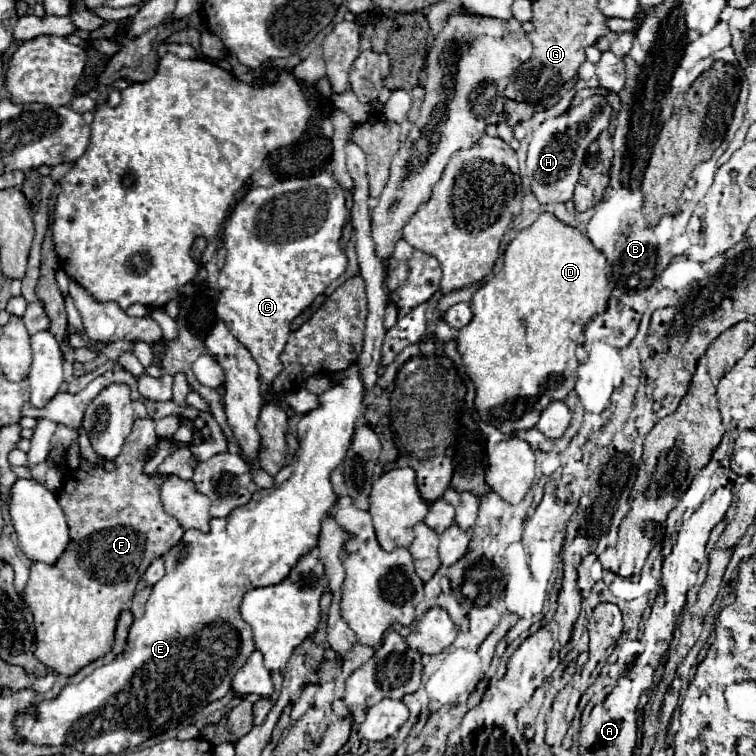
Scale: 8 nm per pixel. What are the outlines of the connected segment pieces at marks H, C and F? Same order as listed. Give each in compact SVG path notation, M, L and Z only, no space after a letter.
M592 96L586 98L580 106L542 122L540 128L534 130L528 148L526 168L528 178L532 180L532 192L540 204L556 204L572 200L574 186L578 182L580 168L586 156L586 148L608 126L610 114L612 114L610 104L602 96Z
M316 174L310 178L282 180L270 188L252 188L244 200L236 204L226 222L224 246L228 254L218 276L222 290L216 304L216 316L224 320L230 332L248 348L260 366L260 380L264 384L272 384L274 376L282 372L280 354L288 342L290 322L346 270L346 256L340 248L342 226L348 216L344 202L344 190L334 176Z
M136 420L120 456L114 460L116 468L106 472L100 464L90 466L82 460L78 472L66 480L58 492L58 504L64 508L64 516L70 528L70 544L54 566L36 562L30 566L30 578L22 592L28 608L34 614L36 626L36 652L34 656L60 676L74 676L86 664L102 658L110 652L115 638L115 630L120 612L126 609L134 596L138 580L144 576L146 568L166 554L184 534L184 528L176 518L164 512L160 502L160 484L164 474L144 476L142 468L146 464L146 450L156 444L158 436L154 432L154 420Z

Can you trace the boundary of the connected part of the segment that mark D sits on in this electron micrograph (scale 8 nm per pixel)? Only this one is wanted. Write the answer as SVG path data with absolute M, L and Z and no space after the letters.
M542 214L530 228L524 228L516 234L516 238L508 244L508 248L504 250L504 266L502 270L492 278L492 282L480 286L470 302L470 310L472 310L472 320L470 324L466 324L460 332L458 332L458 340L456 340L456 348L462 356L462 366L466 368L468 378L472 380L472 384L476 386L476 398L474 398L474 406L480 414L480 418L484 422L490 422L494 428L498 428L504 434L512 434L516 430L528 430L532 428L542 410L554 402L554 400L564 400L568 396L568 392L574 388L574 380L576 380L576 368L578 368L578 358L574 354L576 346L582 342L582 334L584 334L584 326L588 324L588 320L592 320L592 316L600 314L606 310L608 306L608 298L610 298L610 286L608 286L608 276L606 276L606 258L600 250L596 250L592 246L592 242L578 232L572 226L562 224L558 218L554 218L552 214Z

